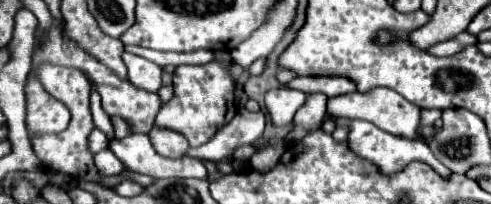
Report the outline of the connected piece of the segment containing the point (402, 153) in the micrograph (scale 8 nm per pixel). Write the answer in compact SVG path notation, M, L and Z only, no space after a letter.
M330 116L334 122L336 122L336 128L348 128L348 146L350 150L368 160L370 164L374 164L382 174L394 174L394 172L400 172L404 166L408 166L410 162L414 160L420 160L420 162L426 162L430 164L440 176L444 178L450 178L450 170L440 164L434 154L430 152L430 148L422 142L422 140L412 140L412 138L400 138L400 136L392 136L390 132L384 132L380 128L376 128L372 122L366 122L366 120L348 120L348 118L336 118L336 116Z

